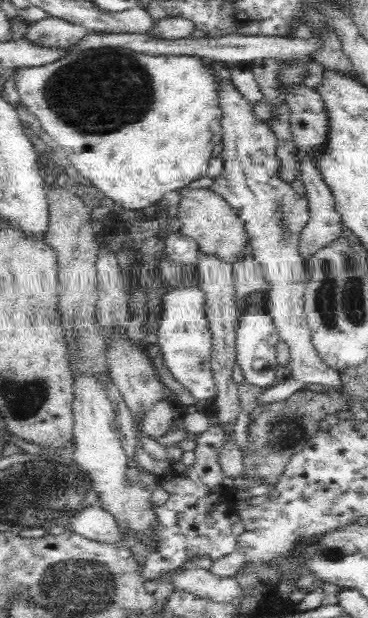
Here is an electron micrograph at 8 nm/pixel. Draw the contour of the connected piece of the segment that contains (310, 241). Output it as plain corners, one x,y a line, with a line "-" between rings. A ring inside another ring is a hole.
304,157
298,167
300,182
304,184
307,191
309,218
308,223
304,225
302,233
300,233
300,241
298,241
298,254
302,258
302,284
308,285
311,281
310,262
311,257
326,247
331,241
338,239
342,233
342,224
340,214
335,210
335,199
328,184
324,181
321,171
316,166
316,161
310,157

